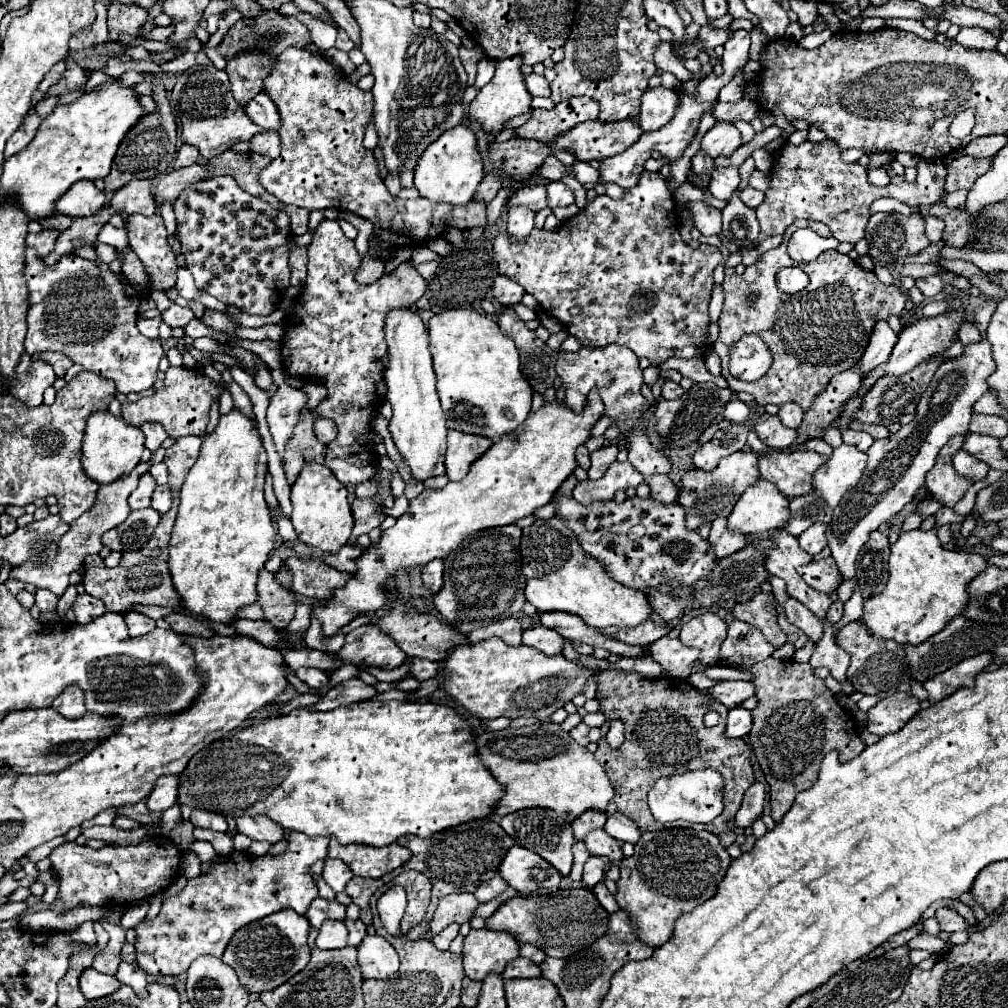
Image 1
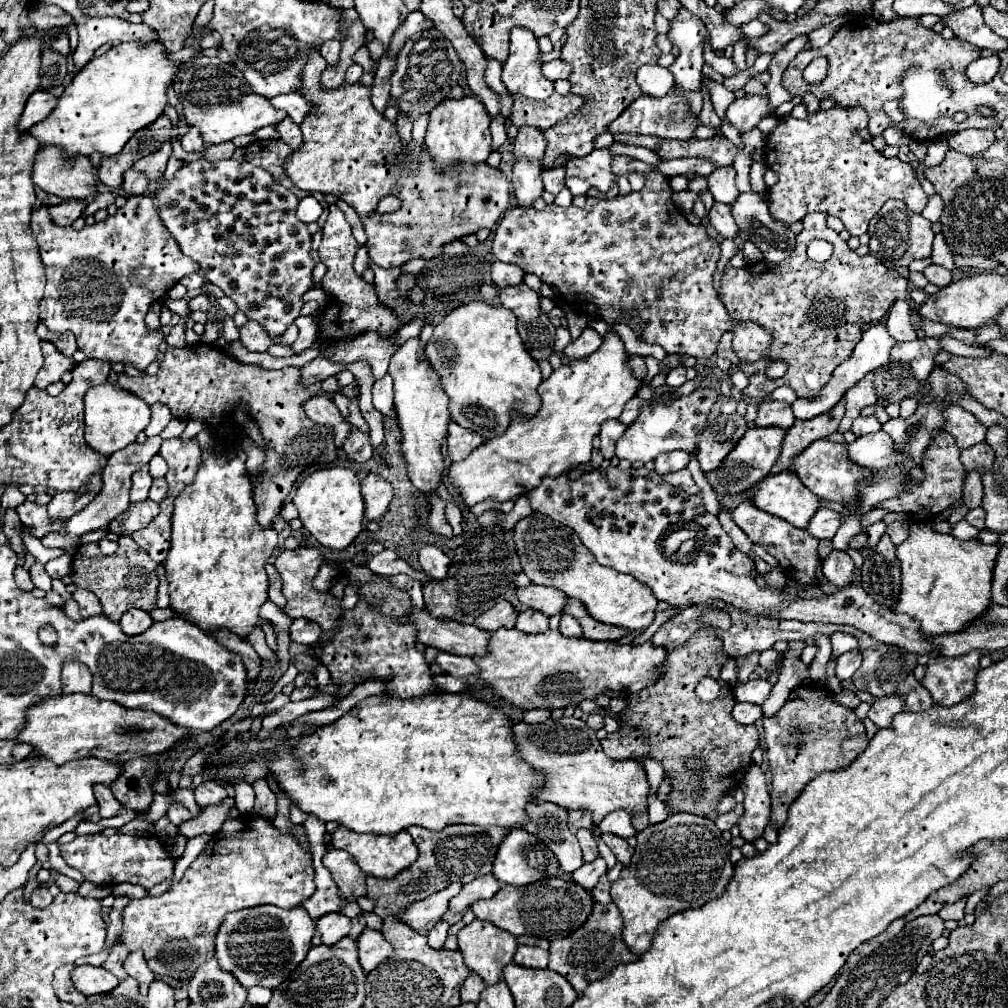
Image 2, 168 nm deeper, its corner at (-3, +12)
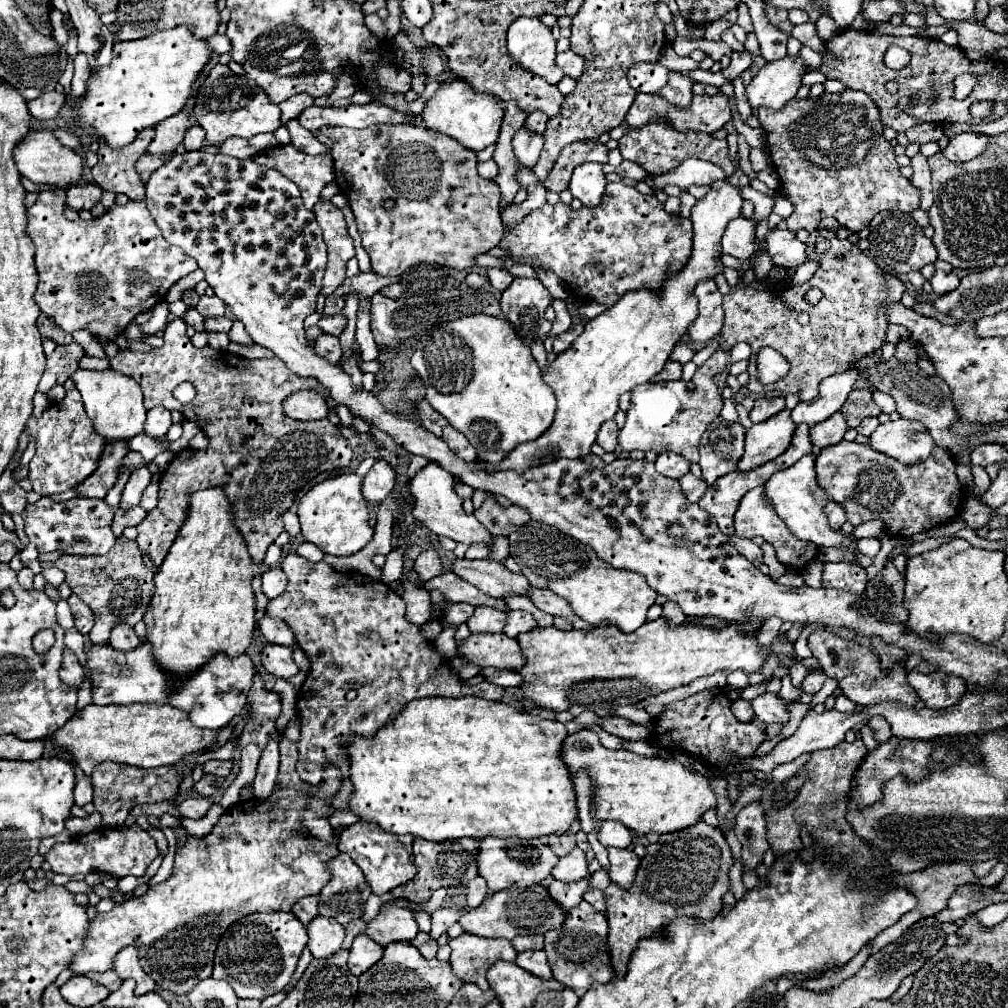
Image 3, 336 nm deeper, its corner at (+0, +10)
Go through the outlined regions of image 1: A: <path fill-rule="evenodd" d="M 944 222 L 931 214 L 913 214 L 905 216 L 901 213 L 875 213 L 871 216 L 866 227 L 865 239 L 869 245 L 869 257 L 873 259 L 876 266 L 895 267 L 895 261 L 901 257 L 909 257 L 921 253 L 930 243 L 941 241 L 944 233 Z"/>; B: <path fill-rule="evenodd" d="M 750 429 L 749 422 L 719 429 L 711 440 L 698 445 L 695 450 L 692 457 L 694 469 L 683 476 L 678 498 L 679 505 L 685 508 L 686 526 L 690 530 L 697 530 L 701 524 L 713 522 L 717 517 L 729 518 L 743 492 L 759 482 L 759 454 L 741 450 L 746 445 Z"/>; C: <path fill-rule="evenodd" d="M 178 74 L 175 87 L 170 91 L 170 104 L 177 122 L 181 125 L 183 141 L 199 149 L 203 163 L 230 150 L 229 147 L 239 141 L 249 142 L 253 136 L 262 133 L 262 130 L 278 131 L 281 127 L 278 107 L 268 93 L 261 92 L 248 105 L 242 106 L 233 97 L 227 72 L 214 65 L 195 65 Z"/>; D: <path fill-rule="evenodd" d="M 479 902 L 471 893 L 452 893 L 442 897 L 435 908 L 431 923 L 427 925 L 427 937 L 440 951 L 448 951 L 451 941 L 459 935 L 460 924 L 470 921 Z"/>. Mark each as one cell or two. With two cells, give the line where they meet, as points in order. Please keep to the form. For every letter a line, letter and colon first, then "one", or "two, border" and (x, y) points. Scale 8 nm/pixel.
A: two, border (924, 215), (925, 233), (930, 242)
B: two, border (741, 451), (737, 450), (728, 454), (710, 470), (694, 468)
C: two, border (244, 106), (245, 113), (262, 129)
D: two, border (459, 924), (451, 922), (432, 939)

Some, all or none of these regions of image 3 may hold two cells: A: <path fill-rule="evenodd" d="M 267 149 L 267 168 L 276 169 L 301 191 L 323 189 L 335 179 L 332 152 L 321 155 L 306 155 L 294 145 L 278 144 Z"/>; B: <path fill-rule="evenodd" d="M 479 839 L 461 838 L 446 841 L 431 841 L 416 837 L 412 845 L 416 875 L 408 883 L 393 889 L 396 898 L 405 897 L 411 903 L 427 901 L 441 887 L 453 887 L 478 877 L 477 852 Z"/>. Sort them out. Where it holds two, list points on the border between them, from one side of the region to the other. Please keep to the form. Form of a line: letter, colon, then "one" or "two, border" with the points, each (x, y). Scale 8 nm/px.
A: one
B: one

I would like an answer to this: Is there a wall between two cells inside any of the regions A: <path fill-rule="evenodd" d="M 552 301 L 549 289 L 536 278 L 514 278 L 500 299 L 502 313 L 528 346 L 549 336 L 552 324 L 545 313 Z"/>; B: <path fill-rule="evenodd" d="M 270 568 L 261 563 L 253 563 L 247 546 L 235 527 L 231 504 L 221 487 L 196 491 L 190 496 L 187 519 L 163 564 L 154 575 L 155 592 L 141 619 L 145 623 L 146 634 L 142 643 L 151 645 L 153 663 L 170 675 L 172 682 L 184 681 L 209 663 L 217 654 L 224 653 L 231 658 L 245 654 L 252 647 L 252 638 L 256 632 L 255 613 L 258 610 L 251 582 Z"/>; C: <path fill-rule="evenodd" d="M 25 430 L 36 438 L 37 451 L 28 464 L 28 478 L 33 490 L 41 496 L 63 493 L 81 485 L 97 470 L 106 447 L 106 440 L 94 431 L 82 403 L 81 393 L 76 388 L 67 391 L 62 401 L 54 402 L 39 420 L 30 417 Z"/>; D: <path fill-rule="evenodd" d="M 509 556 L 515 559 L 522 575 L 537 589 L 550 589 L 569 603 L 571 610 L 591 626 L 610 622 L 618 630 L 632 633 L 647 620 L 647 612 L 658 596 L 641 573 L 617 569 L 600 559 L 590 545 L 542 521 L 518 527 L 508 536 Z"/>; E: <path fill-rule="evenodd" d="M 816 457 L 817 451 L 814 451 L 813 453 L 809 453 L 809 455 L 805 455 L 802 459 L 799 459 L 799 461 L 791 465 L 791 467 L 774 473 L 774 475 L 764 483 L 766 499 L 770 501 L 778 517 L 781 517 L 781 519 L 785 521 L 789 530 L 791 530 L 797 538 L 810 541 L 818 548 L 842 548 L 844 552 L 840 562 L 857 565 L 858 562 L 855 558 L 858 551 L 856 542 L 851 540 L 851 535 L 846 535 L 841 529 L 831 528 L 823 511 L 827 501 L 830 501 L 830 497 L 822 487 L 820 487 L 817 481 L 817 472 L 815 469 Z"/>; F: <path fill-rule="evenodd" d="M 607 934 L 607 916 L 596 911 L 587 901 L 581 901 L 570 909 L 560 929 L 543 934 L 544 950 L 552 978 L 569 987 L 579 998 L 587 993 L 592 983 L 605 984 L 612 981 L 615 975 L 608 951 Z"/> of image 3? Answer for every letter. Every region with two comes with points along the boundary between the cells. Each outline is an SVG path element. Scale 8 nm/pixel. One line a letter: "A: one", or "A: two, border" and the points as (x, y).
A: one
B: one
C: one
D: one
E: one
F: one

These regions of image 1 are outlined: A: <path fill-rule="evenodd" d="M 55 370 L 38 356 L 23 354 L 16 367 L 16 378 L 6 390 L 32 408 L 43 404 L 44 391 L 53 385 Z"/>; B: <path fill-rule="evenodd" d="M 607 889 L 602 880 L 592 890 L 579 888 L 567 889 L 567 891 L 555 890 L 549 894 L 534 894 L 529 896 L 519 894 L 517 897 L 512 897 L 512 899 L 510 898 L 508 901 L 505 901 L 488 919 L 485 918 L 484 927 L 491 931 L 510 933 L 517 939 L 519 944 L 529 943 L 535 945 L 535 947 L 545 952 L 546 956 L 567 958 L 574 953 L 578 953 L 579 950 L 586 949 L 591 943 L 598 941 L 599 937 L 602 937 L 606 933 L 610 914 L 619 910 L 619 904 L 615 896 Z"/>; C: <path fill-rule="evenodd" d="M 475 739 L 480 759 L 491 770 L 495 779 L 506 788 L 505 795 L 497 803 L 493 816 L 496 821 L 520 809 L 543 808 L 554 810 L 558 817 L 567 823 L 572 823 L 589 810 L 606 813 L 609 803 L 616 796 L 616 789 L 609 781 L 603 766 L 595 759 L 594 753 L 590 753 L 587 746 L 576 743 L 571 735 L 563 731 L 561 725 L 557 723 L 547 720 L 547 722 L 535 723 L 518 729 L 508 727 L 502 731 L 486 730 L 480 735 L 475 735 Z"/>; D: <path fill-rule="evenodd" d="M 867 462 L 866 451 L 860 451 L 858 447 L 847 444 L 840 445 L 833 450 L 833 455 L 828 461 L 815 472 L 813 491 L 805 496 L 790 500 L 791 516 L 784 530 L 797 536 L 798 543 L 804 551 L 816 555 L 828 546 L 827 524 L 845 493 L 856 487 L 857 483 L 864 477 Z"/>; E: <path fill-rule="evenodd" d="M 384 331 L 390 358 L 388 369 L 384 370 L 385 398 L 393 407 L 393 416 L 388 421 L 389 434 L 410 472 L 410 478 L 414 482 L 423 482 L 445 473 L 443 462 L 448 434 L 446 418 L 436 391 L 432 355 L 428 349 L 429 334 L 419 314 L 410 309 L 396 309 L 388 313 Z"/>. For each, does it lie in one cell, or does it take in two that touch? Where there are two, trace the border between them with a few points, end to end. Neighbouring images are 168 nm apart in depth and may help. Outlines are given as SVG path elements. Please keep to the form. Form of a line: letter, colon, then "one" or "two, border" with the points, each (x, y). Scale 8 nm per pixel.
A: one
B: two, border (592, 890), (596, 900), (610, 913)
C: one
D: two, border (826, 524), (822, 521), (815, 522), (797, 536)
E: one

